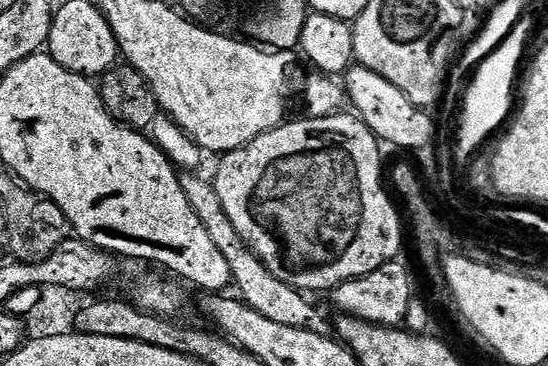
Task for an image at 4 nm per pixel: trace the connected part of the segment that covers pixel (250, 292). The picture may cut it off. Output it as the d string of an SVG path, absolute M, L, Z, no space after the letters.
M179 172L178 177L186 199L190 201L202 225L206 226L206 231L213 238L218 251L226 258L227 267L232 273L233 284L239 289L237 291L239 298L261 313L262 317L267 317L270 321L277 322L278 325L306 329L319 336L330 337L334 331L331 320L328 321L321 311L307 300L309 298L303 292L286 285L285 282L278 281L266 269L264 263L249 250L248 244L242 241L241 235L234 229L234 225L231 224L222 208L222 201L218 198L215 184L209 178L208 180L202 178L202 175L197 172Z

